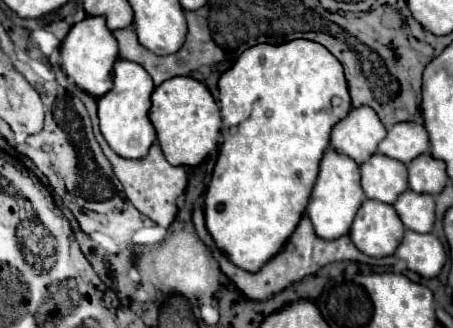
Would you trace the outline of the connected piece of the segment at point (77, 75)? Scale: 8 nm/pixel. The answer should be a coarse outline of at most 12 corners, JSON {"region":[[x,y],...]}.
{"region":[[103,16],[75,24],[61,68],[89,96],[113,88],[117,40]]}

